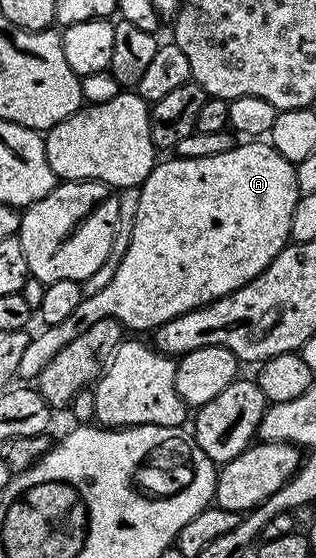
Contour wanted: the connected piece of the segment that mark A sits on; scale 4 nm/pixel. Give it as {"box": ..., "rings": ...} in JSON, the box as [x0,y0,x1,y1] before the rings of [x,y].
{"box":[16,143,300,379],"rings":[[[240,143],[222,155],[210,155],[206,159],[186,159],[173,156],[172,161],[161,160],[139,186],[138,215],[134,215],[134,231],[130,235],[130,247],[114,271],[114,279],[102,287],[100,293],[85,296],[79,307],[57,325],[44,325],[37,337],[28,342],[26,351],[16,368],[16,377],[34,379],[73,339],[82,331],[94,327],[102,319],[112,317],[125,330],[151,331],[162,323],[186,311],[217,301],[220,297],[238,291],[250,279],[262,275],[266,267],[290,241],[290,219],[294,219],[294,207],[300,198],[296,182],[296,167],[282,159],[278,151],[268,143]]]}

